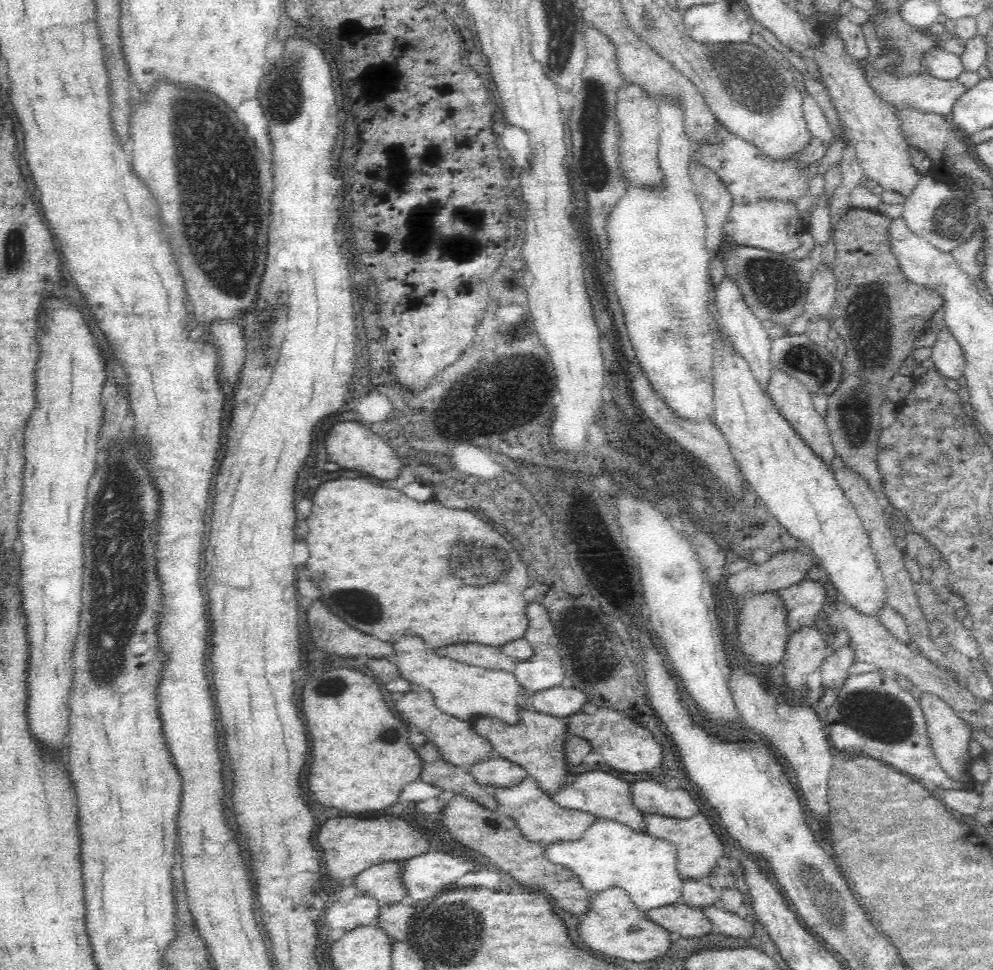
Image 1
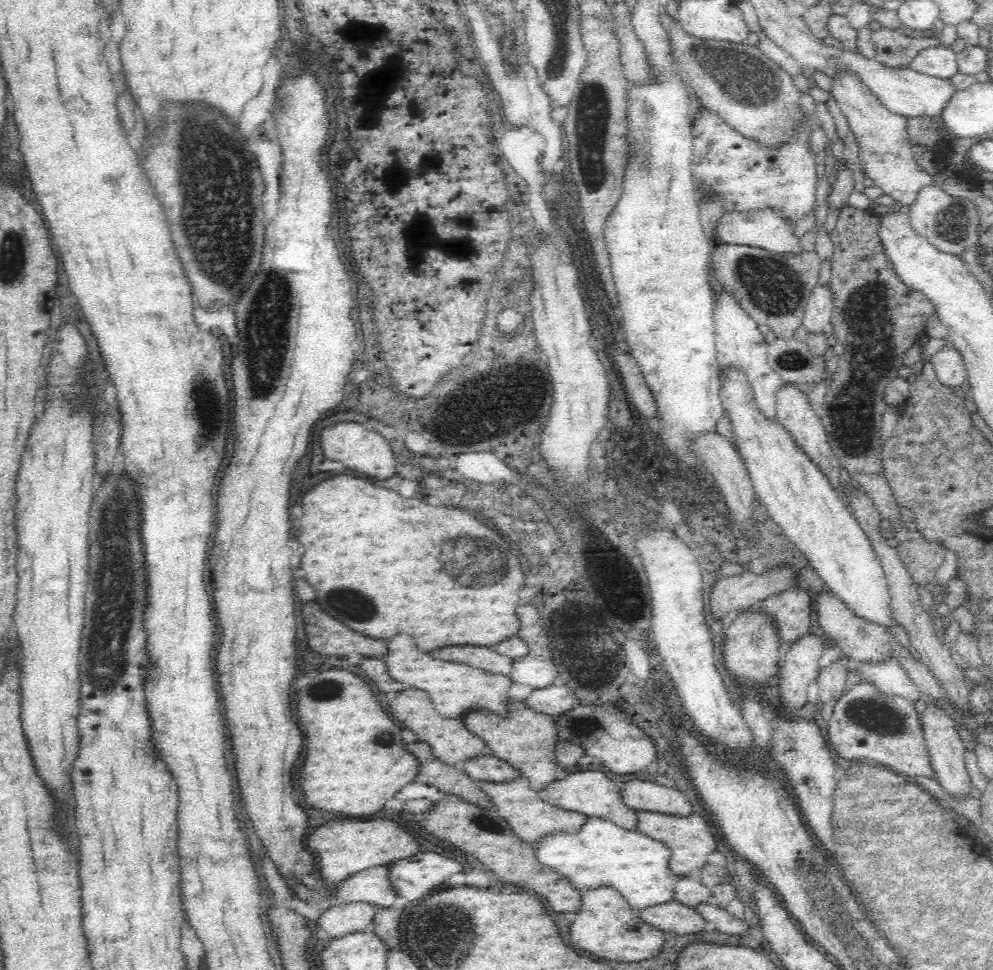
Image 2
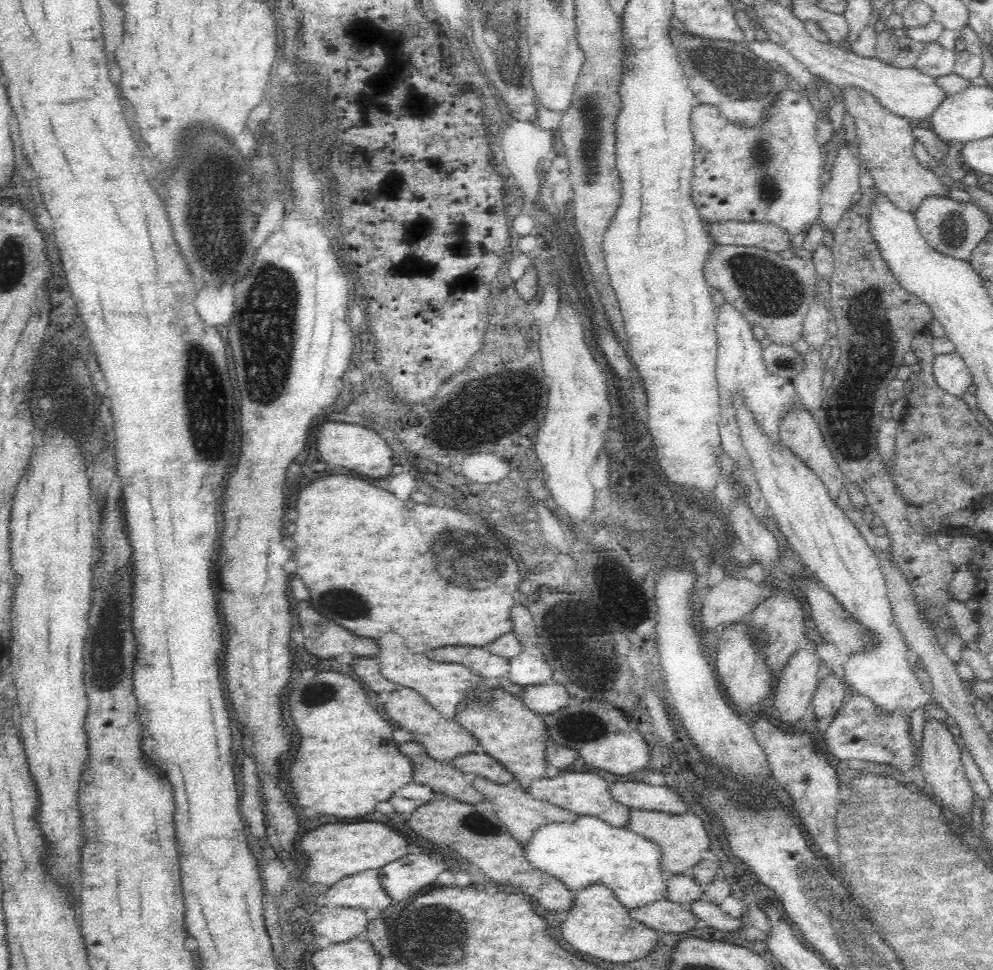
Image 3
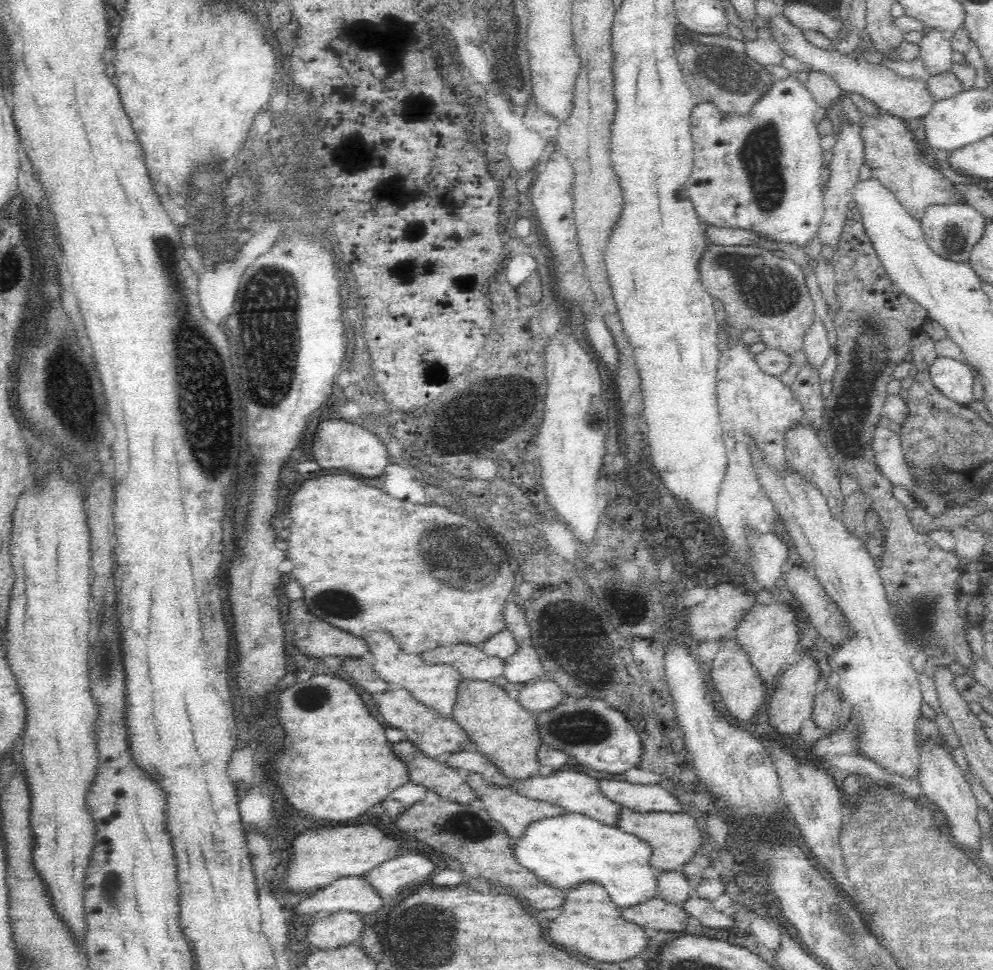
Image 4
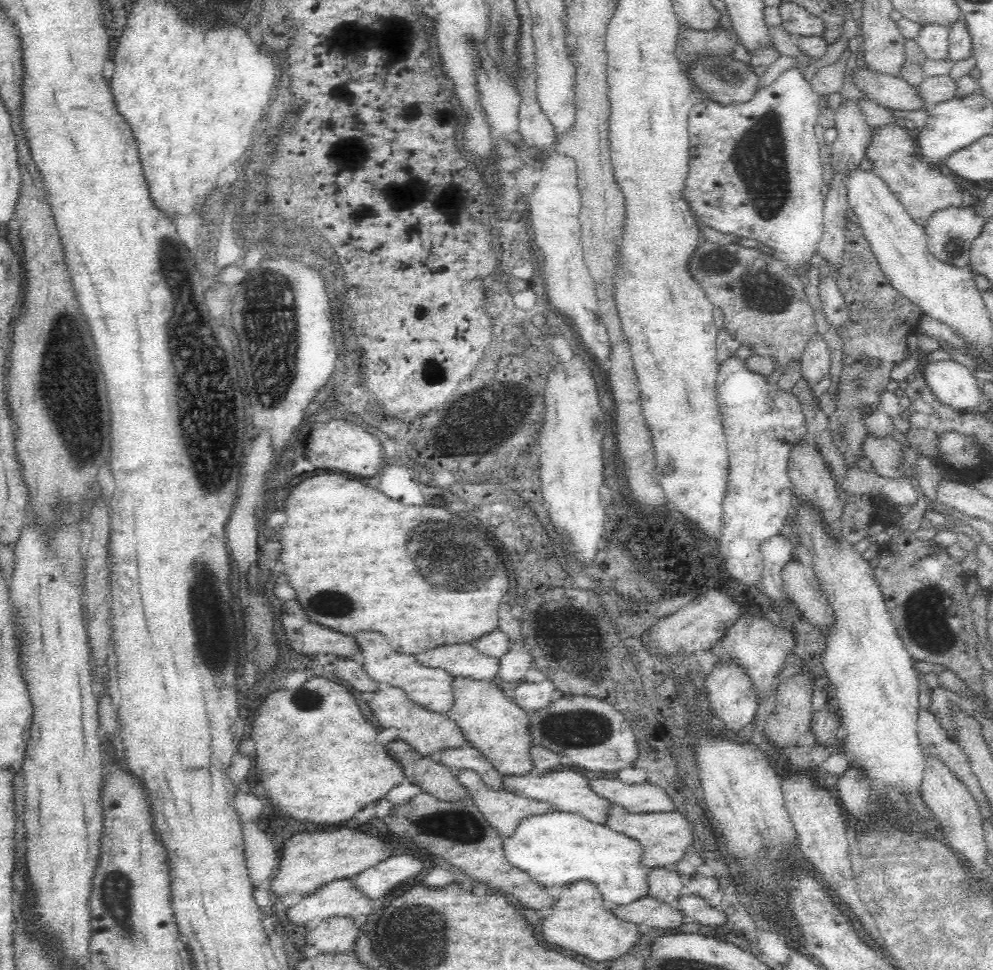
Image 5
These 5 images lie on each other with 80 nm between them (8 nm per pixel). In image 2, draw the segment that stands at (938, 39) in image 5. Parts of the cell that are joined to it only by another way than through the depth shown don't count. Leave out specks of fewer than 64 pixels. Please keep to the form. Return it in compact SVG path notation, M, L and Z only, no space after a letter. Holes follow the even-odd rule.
M943 46L922 50L908 68L943 80L952 79L959 72L957 54Z

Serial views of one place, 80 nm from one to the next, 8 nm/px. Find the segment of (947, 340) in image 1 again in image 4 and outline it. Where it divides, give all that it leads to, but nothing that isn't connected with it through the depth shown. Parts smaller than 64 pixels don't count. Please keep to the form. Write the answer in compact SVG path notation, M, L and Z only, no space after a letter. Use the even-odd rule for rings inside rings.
M939 356L930 366L934 385L954 401L968 405L974 399L972 384L976 374L971 366L956 357Z

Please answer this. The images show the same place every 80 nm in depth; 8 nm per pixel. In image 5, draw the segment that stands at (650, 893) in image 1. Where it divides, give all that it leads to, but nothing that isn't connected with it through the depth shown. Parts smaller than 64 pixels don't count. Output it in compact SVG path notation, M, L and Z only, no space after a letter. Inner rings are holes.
M556 811L524 820L514 836L505 839L504 852L510 863L544 886L568 886L589 880L612 906L632 904L648 894L651 868L642 864L642 844L605 824L596 824L580 813Z

